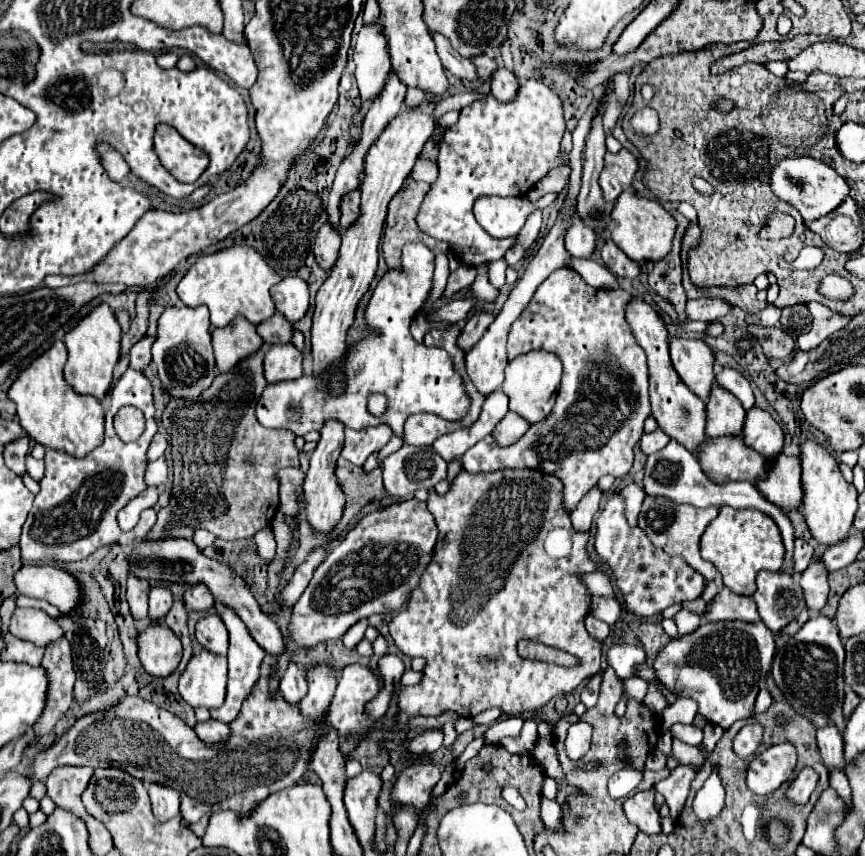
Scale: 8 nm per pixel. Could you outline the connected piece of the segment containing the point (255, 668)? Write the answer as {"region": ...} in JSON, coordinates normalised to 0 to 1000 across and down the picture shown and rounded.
{"region":[[[260,710],[258,715],[258,727],[265,736],[265,799],[262,799],[262,815],[260,815],[260,822],[253,827],[253,829],[244,829],[244,836],[253,843],[260,843],[260,846],[267,846],[276,832],[279,832],[279,822],[281,818],[290,811],[290,806],[295,804],[295,799],[299,797],[299,783],[302,783],[302,773],[304,769],[309,766],[309,762],[290,748],[290,741],[288,736],[283,734],[283,729],[276,724],[276,720],[272,715],[267,715],[265,710]]]}

